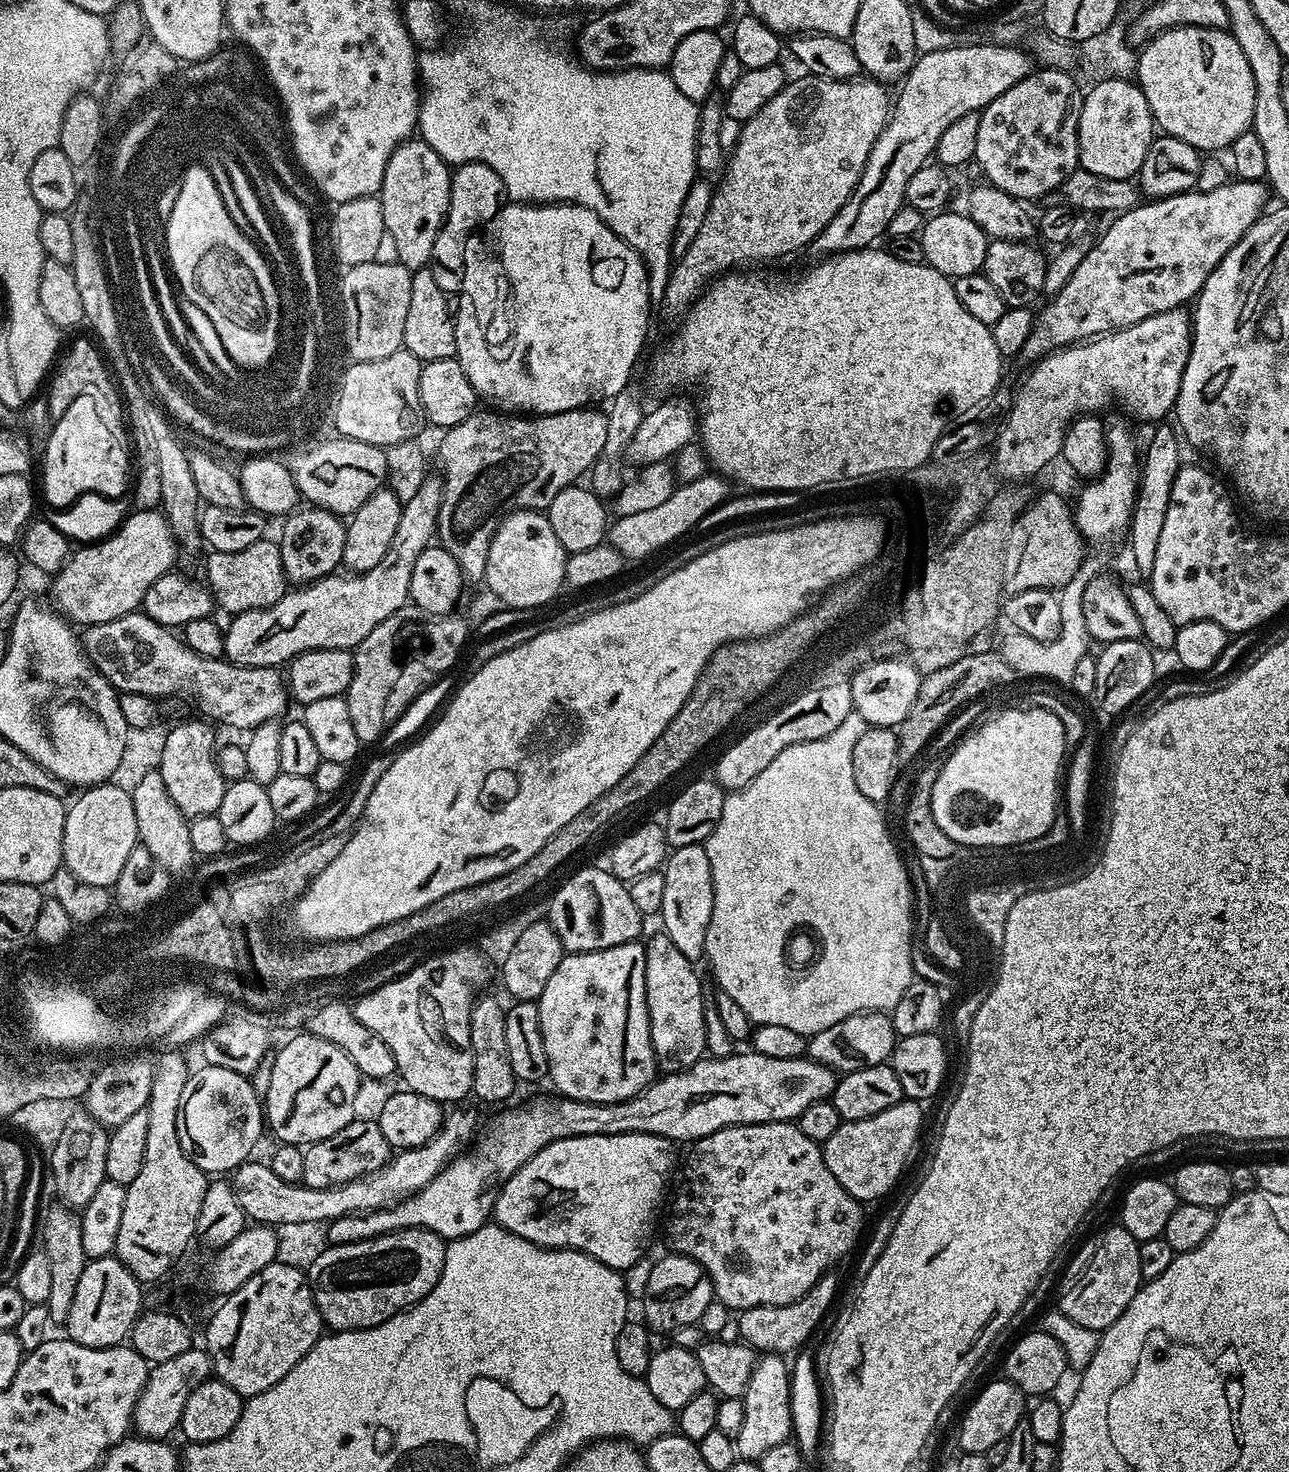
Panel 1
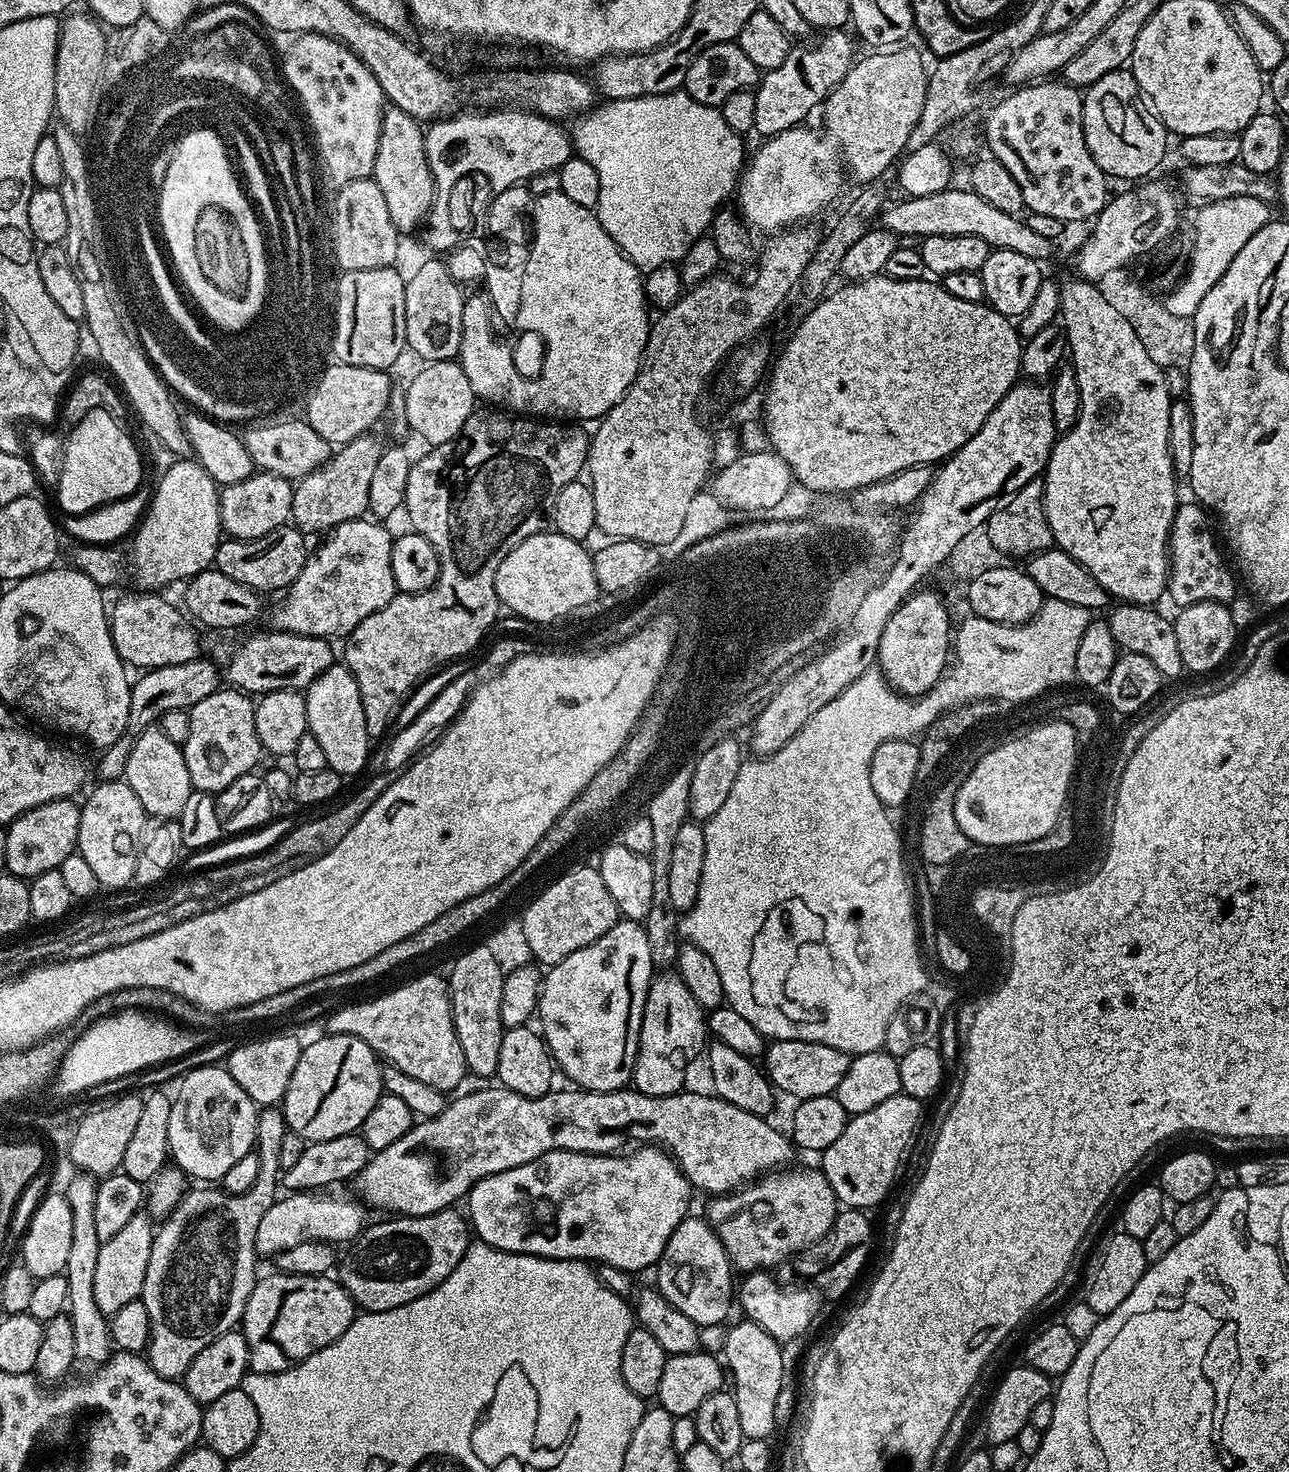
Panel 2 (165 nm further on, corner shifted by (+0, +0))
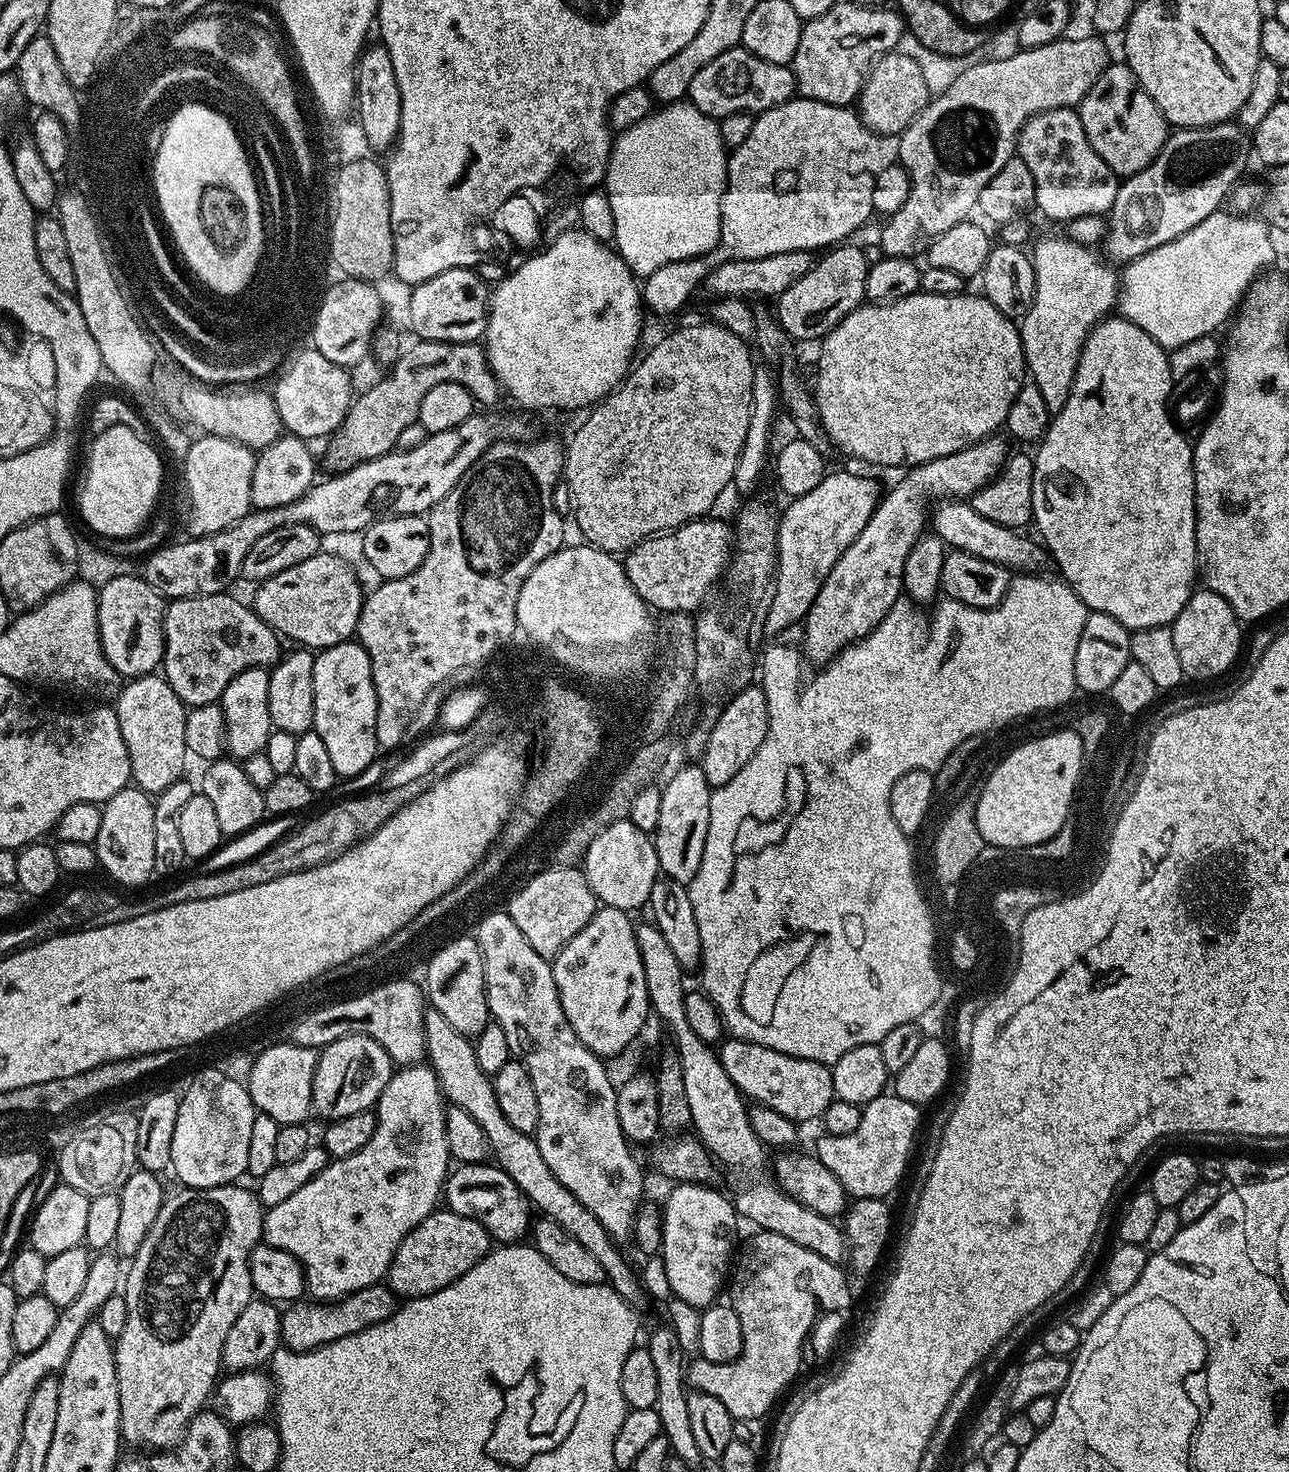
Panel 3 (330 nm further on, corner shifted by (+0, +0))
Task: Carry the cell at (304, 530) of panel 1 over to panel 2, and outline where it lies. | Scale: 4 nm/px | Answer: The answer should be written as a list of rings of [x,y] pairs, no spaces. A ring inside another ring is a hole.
[[[365,434],[354,438],[348,444],[341,444],[329,455],[328,461],[320,468],[315,468],[310,474],[300,477],[292,489],[291,523],[305,534],[311,532],[327,533],[337,528],[342,522],[359,520],[369,511],[370,481],[374,479],[374,466],[378,466],[378,458],[382,451],[382,444],[375,440],[372,434]]]

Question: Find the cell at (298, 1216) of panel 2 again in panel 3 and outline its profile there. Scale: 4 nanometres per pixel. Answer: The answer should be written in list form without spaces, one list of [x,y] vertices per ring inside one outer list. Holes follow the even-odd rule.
[[[404,1066],[393,1071],[386,1090],[382,1090],[379,1100],[374,1105],[374,1111],[376,1113],[374,1138],[370,1138],[370,1142],[366,1142],[366,1146],[362,1146],[362,1150],[358,1154],[350,1154],[341,1160],[333,1159],[318,1175],[310,1178],[310,1182],[306,1182],[306,1186],[302,1186],[296,1193],[290,1194],[290,1198],[286,1198],[286,1202],[269,1208],[264,1213],[263,1243],[294,1254],[294,1258],[298,1258],[298,1262],[304,1267],[304,1275],[308,1277],[307,1291],[309,1293],[324,1292],[323,1299],[328,1302],[346,1298],[358,1290],[368,1288],[372,1284],[381,1283],[387,1277],[390,1262],[394,1258],[398,1246],[402,1246],[402,1238],[406,1238],[406,1234],[410,1234],[410,1230],[414,1230],[414,1226],[421,1224],[431,1212],[437,1211],[439,1204],[436,1203],[441,1203],[444,1186],[450,1175],[446,1118],[444,1117],[446,1097],[440,1091],[440,1084],[436,1080],[436,1074],[431,1067]]]

